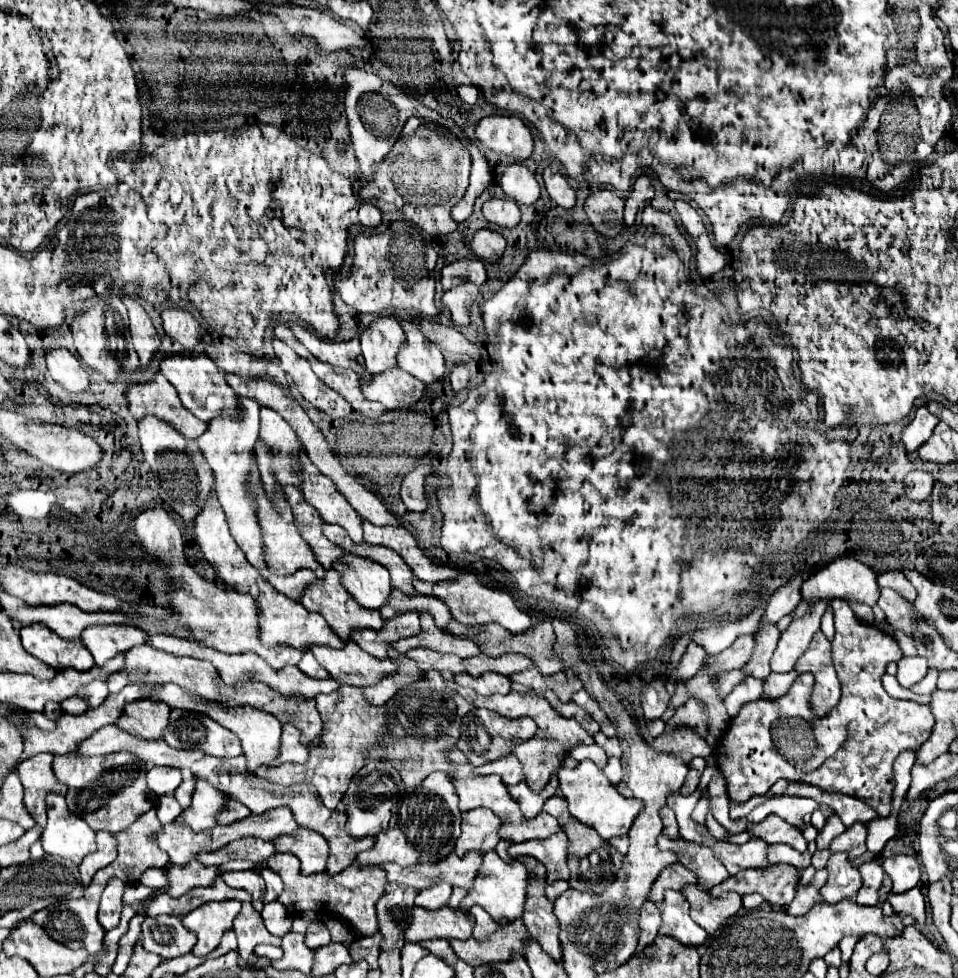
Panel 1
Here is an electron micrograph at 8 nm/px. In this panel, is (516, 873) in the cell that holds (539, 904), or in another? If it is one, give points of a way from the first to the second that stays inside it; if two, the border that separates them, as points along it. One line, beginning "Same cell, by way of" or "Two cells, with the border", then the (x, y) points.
Two cells, with the border (517, 859), (526, 867), (529, 876), (526, 890), (526, 903), (524, 904), (521, 919)

